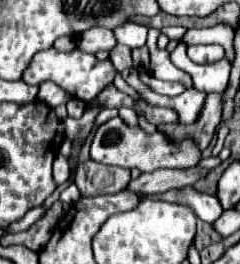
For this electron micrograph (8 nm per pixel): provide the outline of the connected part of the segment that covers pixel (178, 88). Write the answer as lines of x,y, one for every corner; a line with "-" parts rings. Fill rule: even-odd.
141,73
141,81
143,81
145,85
149,85
155,93
169,95
169,97
181,95
181,93
185,91
185,85
183,85
183,83
167,83
167,81
159,81
159,79
155,79
155,77
149,75
149,73

